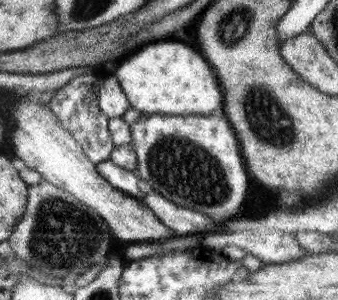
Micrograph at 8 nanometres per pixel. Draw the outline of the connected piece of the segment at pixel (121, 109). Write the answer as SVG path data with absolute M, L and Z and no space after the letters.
M101 73L102 81L97 93L99 108L109 118L121 118L131 107L122 86L114 75Z

